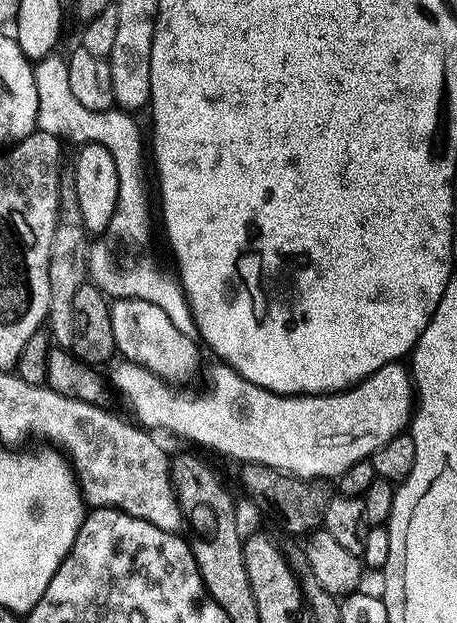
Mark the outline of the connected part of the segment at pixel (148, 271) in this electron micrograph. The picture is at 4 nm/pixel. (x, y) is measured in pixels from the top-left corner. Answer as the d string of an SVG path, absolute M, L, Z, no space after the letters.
M54 54L52 56L47 57L45 60L36 61L35 71L37 74L37 85L39 86L39 118L37 119L37 126L40 131L46 132L47 134L51 134L52 136L56 136L58 138L66 138L65 136L70 136L71 139L77 143L77 146L84 146L87 144L98 144L99 146L103 146L107 150L111 150L111 158L115 158L115 162L119 166L119 202L117 203L117 209L115 210L115 214L111 218L111 222L107 226L107 230L103 233L100 233L99 239L101 240L92 245L92 252L90 254L90 262L89 262L89 275L91 277L92 283L97 285L97 288L104 292L106 296L109 297L110 301L116 302L119 300L142 300L143 302L151 302L151 306L159 306L159 310L163 310L163 314L167 314L167 318L171 318L171 326L175 326L178 328L180 332L183 334L187 334L187 338L191 338L195 341L201 340L201 331L197 328L197 323L193 318L193 312L190 311L188 303L185 299L184 289L179 287L178 281L176 279L168 280L167 277L164 276L163 273L157 269L157 264L155 261L149 257L149 251L153 248L153 232L149 229L149 212L147 210L147 204L145 202L145 198L143 196L143 164L141 162L141 130L137 126L136 122L133 120L134 117L130 115L128 112L122 112L120 110L111 111L111 112L92 112L91 110L87 110L86 108L81 108L79 106L79 102L75 98L75 94L71 94L71 78L69 77L69 61L61 54Z

